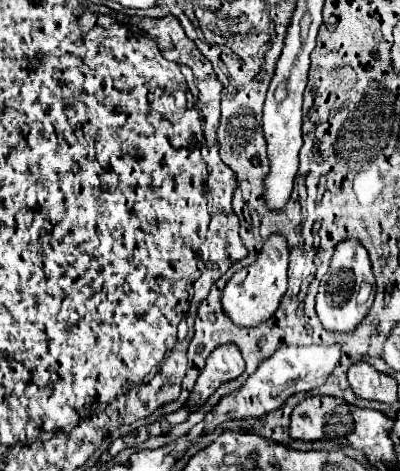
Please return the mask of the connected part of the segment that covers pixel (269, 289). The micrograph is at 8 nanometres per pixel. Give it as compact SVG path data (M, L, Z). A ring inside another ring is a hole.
M274 233L264 243L258 259L250 267L244 267L232 275L222 295L222 307L226 315L232 319L232 323L242 327L254 327L258 323L268 321L274 315L274 311L280 305L280 299L288 289L288 277L286 277L288 257L290 257L290 251L288 251L288 243L284 241L284 235Z

